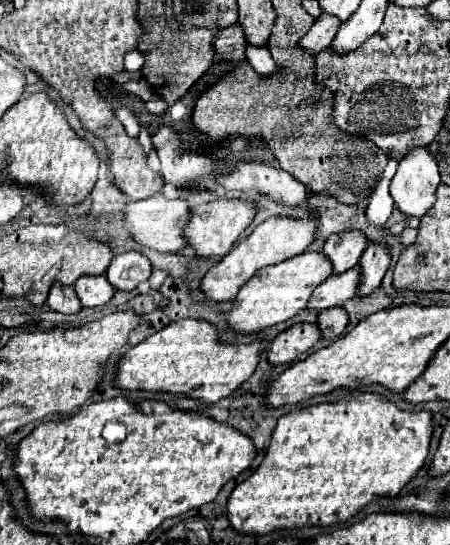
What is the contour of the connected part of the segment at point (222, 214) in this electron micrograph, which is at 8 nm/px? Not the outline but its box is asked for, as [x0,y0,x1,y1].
[182,200,256,258]

